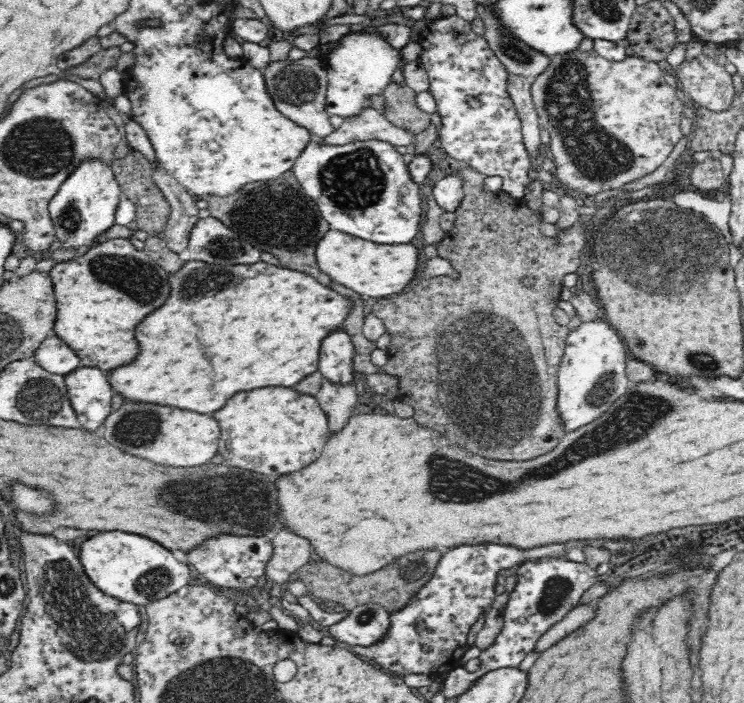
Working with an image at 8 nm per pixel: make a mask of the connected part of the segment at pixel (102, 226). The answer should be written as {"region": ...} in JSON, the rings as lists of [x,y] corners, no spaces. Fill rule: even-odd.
{"region":[[[96,161],[82,163],[50,202],[50,215],[55,224],[55,236],[60,249],[86,254],[92,248],[100,246],[103,243],[102,236],[115,224],[122,198],[124,196],[113,176],[111,164]]]}

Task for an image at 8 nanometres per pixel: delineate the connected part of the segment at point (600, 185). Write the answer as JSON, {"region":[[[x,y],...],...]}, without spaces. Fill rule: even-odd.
{"region":[[[579,47],[570,50],[570,52],[556,52],[551,55],[552,59],[548,68],[544,69],[544,72],[540,72],[538,76],[532,78],[532,88],[530,90],[532,102],[539,116],[540,126],[542,129],[547,130],[551,136],[551,143],[548,146],[550,151],[549,156],[555,161],[555,171],[553,174],[562,183],[572,188],[576,193],[584,192],[586,195],[596,195],[596,192],[602,190],[608,190],[612,188],[618,188],[626,183],[630,183],[635,179],[640,179],[648,173],[652,173],[668,158],[668,155],[680,138],[682,138],[682,100],[676,95],[676,89],[674,89],[666,80],[664,75],[666,73],[666,67],[661,63],[655,63],[652,61],[646,61],[636,56],[629,56],[622,62],[614,62],[605,59],[600,56],[596,49],[580,50]]]}

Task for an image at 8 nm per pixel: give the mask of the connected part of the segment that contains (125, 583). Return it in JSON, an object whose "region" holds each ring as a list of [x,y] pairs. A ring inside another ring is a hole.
{"region":[[[104,532],[88,538],[81,544],[80,560],[92,582],[126,602],[147,605],[153,600],[166,598],[179,588],[190,584],[190,568],[182,566],[170,550],[162,544],[128,532]]]}

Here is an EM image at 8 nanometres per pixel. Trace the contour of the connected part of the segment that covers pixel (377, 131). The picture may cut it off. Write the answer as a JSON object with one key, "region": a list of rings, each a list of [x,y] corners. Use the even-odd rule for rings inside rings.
{"region":[[[370,104],[358,112],[346,116],[342,126],[323,139],[328,145],[345,145],[350,142],[378,140],[392,146],[406,146],[409,149],[416,142],[416,133],[400,126],[394,126],[380,111]]]}

